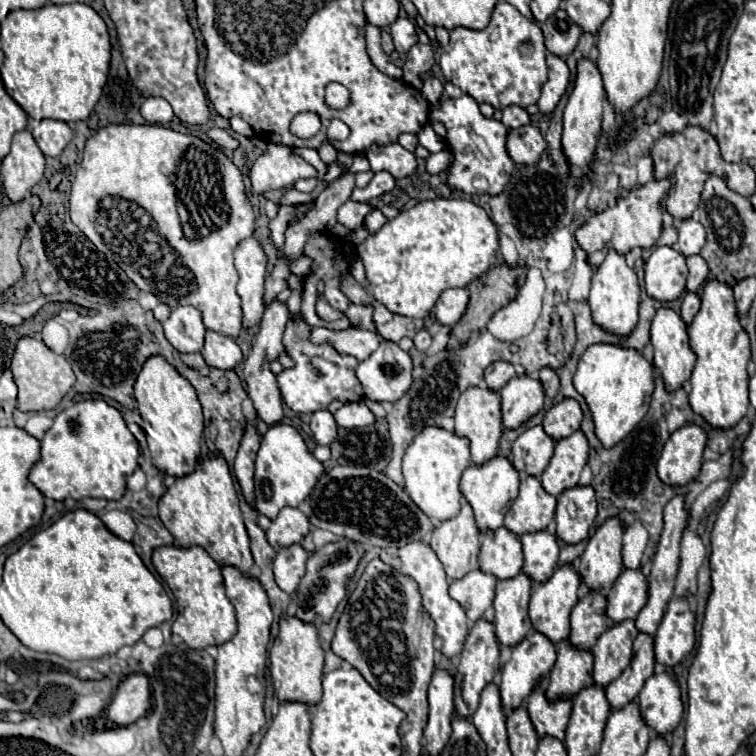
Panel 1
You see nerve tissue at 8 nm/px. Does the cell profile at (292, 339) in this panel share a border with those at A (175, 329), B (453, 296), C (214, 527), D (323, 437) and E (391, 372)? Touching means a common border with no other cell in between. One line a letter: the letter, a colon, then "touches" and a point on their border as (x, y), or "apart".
A: apart
B: apart
C: apart
D: touches (319, 409)
E: touches (358, 380)

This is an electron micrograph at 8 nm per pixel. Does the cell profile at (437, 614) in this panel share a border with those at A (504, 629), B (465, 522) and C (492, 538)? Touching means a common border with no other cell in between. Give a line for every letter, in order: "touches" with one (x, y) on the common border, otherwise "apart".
A: apart
B: touches (439, 560)
C: apart

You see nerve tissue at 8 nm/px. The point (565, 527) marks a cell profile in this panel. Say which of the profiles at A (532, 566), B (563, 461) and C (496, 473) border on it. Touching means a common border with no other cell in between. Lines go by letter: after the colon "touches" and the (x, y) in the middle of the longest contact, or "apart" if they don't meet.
A: touches (557, 537)
B: touches (565, 489)
C: apart

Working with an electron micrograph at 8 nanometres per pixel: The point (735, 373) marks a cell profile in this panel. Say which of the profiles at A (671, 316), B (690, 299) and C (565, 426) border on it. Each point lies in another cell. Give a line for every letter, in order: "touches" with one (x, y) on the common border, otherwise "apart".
A: touches (692, 351)
B: touches (698, 310)
C: apart

